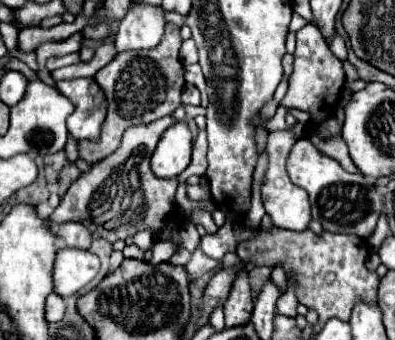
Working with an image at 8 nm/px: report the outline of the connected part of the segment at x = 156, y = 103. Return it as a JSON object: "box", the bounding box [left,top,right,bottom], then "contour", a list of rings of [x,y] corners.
{"box":[77,23,185,165],"contour":[[[167,23],[163,39],[153,51],[119,53],[107,67],[103,67],[95,75],[95,81],[107,95],[109,111],[103,123],[103,133],[99,143],[77,141],[79,157],[87,165],[95,165],[107,155],[115,153],[121,145],[121,137],[127,127],[149,125],[165,115],[171,115],[181,105],[181,89],[185,85],[185,79],[183,79],[183,63],[179,59],[179,47],[181,47],[179,27],[173,27],[171,23]]]}

